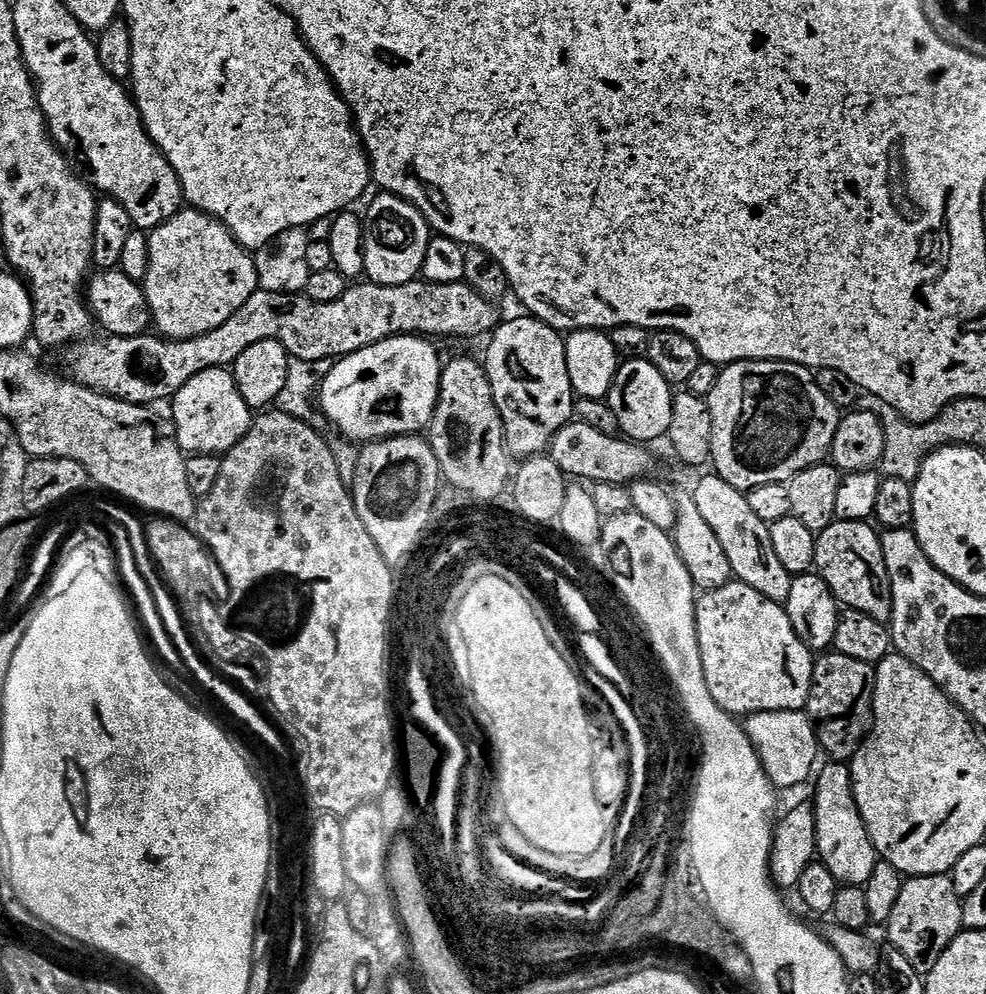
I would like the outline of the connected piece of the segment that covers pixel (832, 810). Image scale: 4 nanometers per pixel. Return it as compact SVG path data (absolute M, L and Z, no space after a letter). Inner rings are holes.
M835 762L825 763L825 768L819 769L816 780L816 800L814 807L816 810L816 854L819 863L829 868L830 874L839 881L841 885L859 885L867 884L868 879L874 872L878 861L876 847L872 844L870 834L866 830L866 822L862 822L858 802L854 798L852 789L852 770L848 764L837 764Z

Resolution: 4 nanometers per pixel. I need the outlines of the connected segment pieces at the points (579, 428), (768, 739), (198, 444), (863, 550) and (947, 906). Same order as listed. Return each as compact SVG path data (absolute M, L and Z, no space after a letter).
M573 422L558 430L552 439L550 457L568 478L592 484L623 484L631 486L638 480L651 477L652 456L643 444L635 443L619 435L607 436L594 426Z
M807 711L753 712L747 717L746 731L750 742L756 747L764 773L777 789L796 788L799 784L807 782L808 775L810 780L817 767L818 745L816 731Z
M228 368L202 370L170 401L171 423L176 440L185 454L223 454L229 452L248 432L254 419L253 409L246 406L242 394L238 394L236 380Z
M835 520L826 530L817 535L815 546L815 573L830 587L836 601L849 611L869 614L875 620L887 623L892 616L892 587L885 555L882 554L879 531L869 521Z
M951 875L905 879L886 923L891 947L901 952L916 972L927 974L934 970L938 958L942 958L952 939L960 935L963 909L962 897L954 890Z

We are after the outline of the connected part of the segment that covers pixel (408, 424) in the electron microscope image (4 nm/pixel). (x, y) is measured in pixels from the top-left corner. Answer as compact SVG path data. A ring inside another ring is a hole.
M392 336L366 350L341 356L320 384L318 408L344 439L375 442L390 436L420 434L432 422L440 393L442 359L431 339Z

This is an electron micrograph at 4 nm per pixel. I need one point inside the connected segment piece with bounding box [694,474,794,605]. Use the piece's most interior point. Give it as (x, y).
(746, 539)

